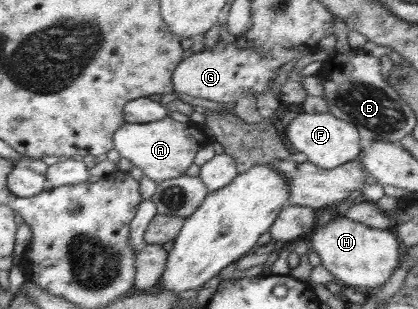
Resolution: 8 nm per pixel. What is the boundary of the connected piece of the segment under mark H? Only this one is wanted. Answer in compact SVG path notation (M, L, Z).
M334 213L334 217L323 227L314 228L309 236L313 250L319 255L321 264L346 287L380 290L399 266L400 240L393 228L376 229L355 222L351 218Z

